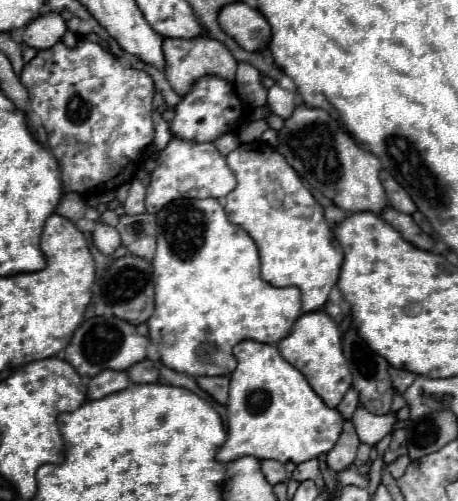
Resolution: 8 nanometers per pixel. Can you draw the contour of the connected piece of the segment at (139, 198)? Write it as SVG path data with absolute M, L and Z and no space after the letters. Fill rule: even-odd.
M137 179L131 181L129 185L129 197L123 205L125 213L127 215L139 215L139 213L145 213L145 185Z

